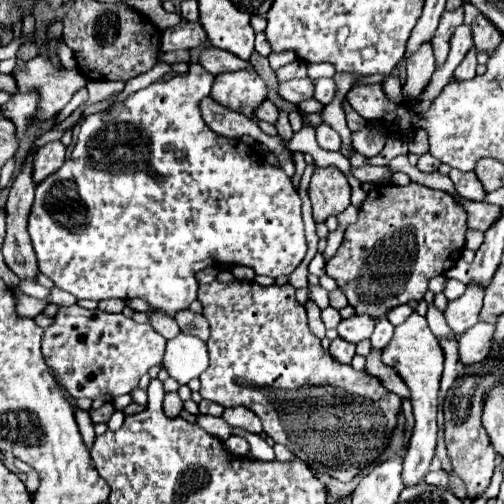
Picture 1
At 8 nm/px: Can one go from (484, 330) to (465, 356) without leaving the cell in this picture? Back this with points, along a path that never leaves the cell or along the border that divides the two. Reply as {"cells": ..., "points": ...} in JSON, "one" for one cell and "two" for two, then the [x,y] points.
{"cells":"one","points":[[470,343]]}

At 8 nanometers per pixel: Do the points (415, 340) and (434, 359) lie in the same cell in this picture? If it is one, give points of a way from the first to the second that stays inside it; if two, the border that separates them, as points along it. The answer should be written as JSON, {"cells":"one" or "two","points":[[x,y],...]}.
{"cells":"one","points":[[424,351]]}

